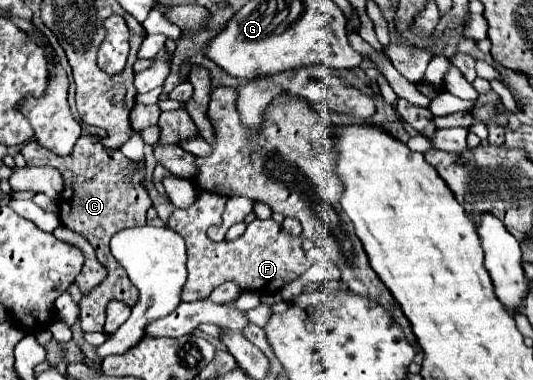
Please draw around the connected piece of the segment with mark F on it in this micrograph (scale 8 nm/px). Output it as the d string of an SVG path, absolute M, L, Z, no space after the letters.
M192 207L176 209L168 219L168 227L182 235L188 249L188 279L182 289L182 301L206 299L214 287L228 281L236 283L242 291L262 291L260 295L276 293L308 269L302 239L288 235L274 219L254 219L240 239L220 243L206 237L206 223L202 223L200 215L192 215Z

